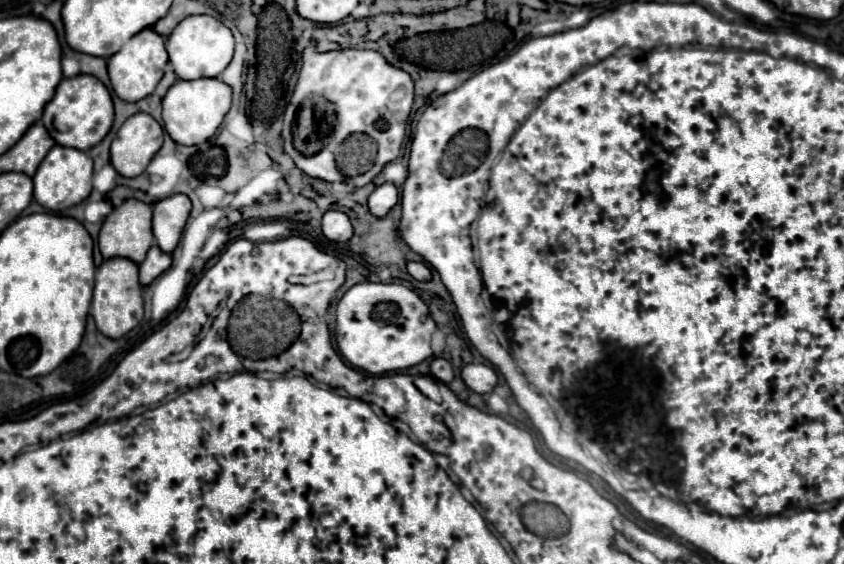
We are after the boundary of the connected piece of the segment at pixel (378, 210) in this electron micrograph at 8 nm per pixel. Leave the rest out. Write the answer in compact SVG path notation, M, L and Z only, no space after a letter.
M384 183L376 187L374 193L368 197L370 213L376 217L384 217L396 203L398 203L398 189L392 183Z

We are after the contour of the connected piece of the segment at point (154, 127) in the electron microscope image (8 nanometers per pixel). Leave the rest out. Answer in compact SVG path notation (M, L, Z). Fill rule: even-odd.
M134 113L112 141L112 165L124 177L138 177L164 143L164 129L148 113Z

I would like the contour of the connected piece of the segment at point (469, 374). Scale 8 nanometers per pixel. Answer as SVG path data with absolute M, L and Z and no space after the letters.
M470 363L462 369L462 379L472 391L484 395L484 393L492 393L498 382L498 375L489 364Z

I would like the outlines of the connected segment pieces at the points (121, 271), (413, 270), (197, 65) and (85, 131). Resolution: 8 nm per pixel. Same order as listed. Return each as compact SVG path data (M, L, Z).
M112 257L112 259L106 259L98 267L90 315L94 317L98 331L110 339L120 339L122 335L132 331L142 321L144 317L142 285L138 281L138 265L134 261L126 257Z
M408 263L408 273L418 281L430 281L432 273L424 263Z
M190 15L182 19L166 39L166 51L178 79L200 79L218 77L234 55L234 35L232 31L212 15Z
M76 75L70 79L62 79L54 99L46 105L42 123L54 135L54 141L64 147L74 147L88 151L96 143L100 143L110 131L114 121L114 105L108 89L94 75Z

